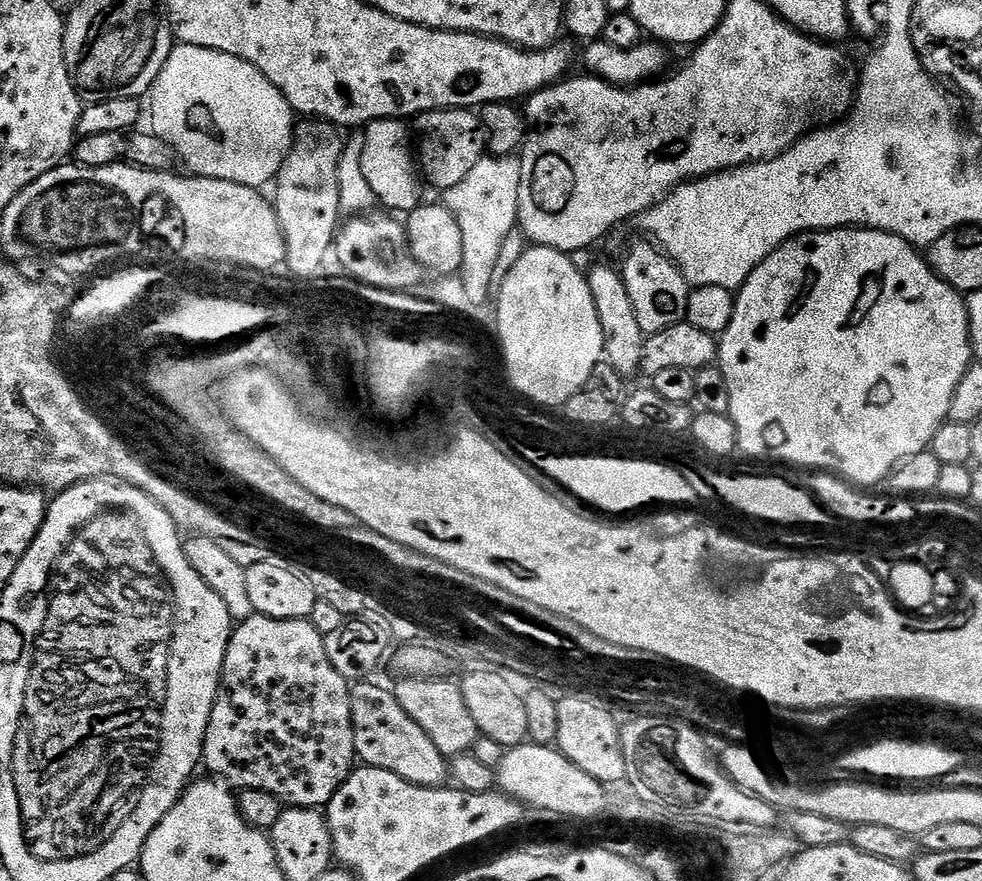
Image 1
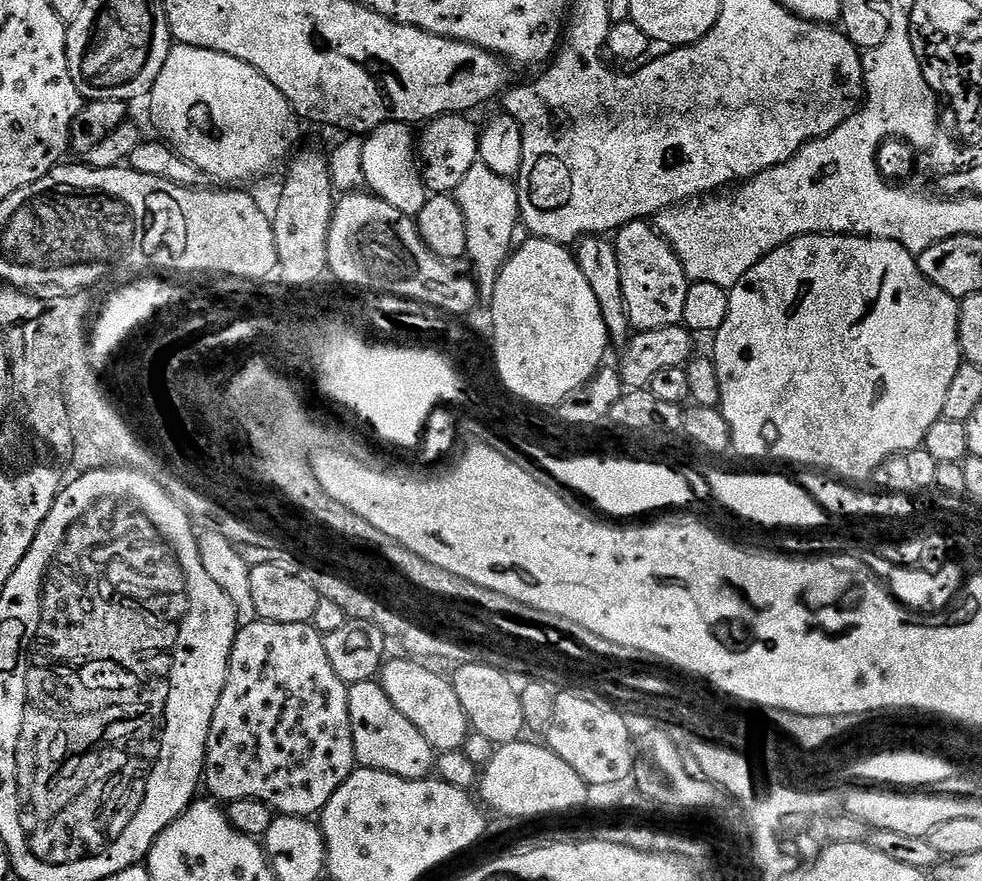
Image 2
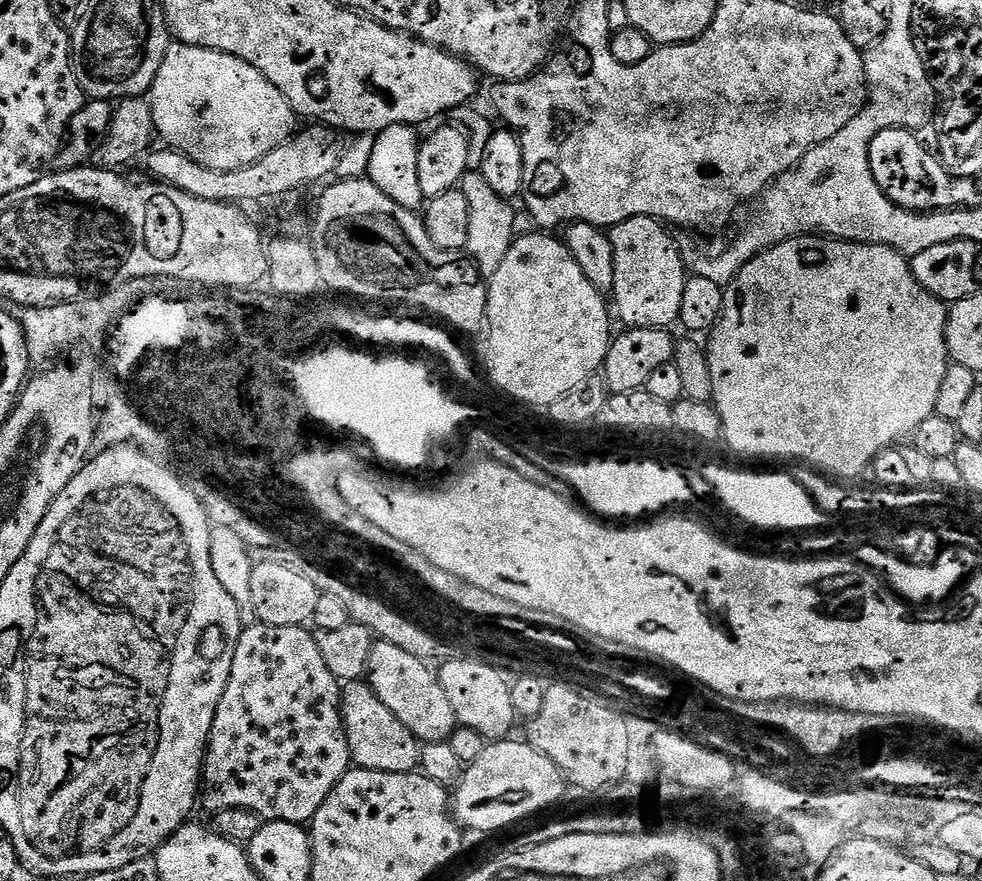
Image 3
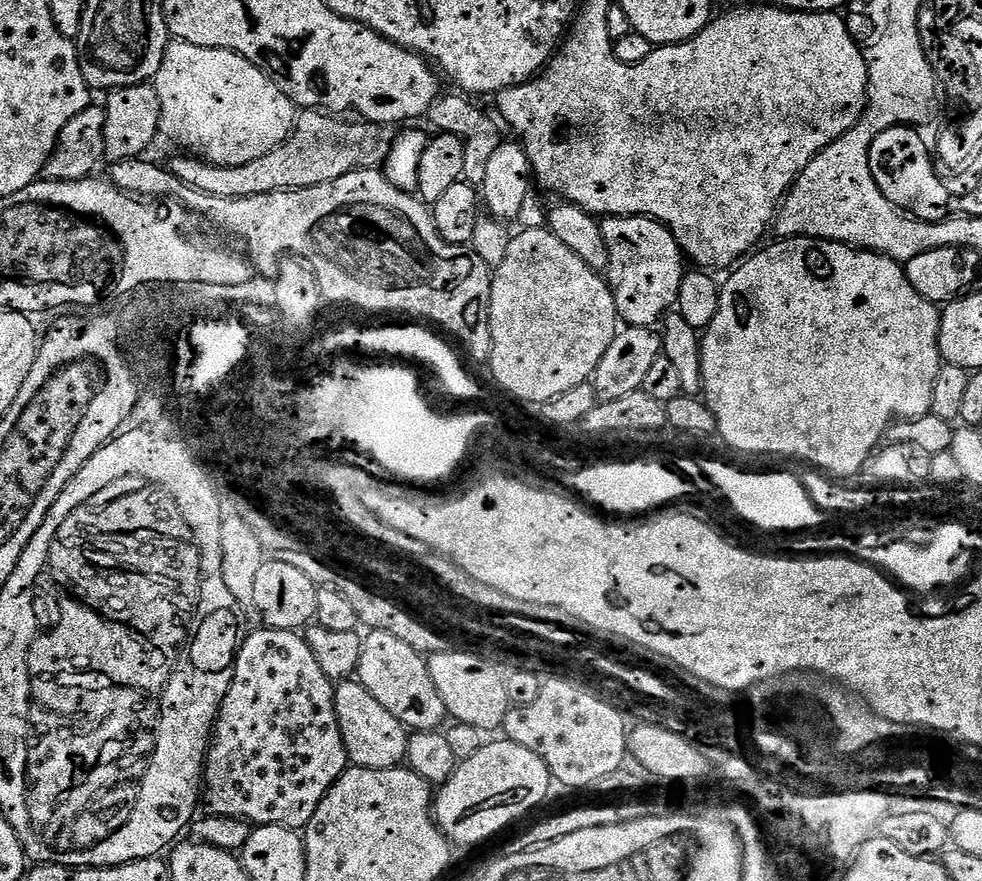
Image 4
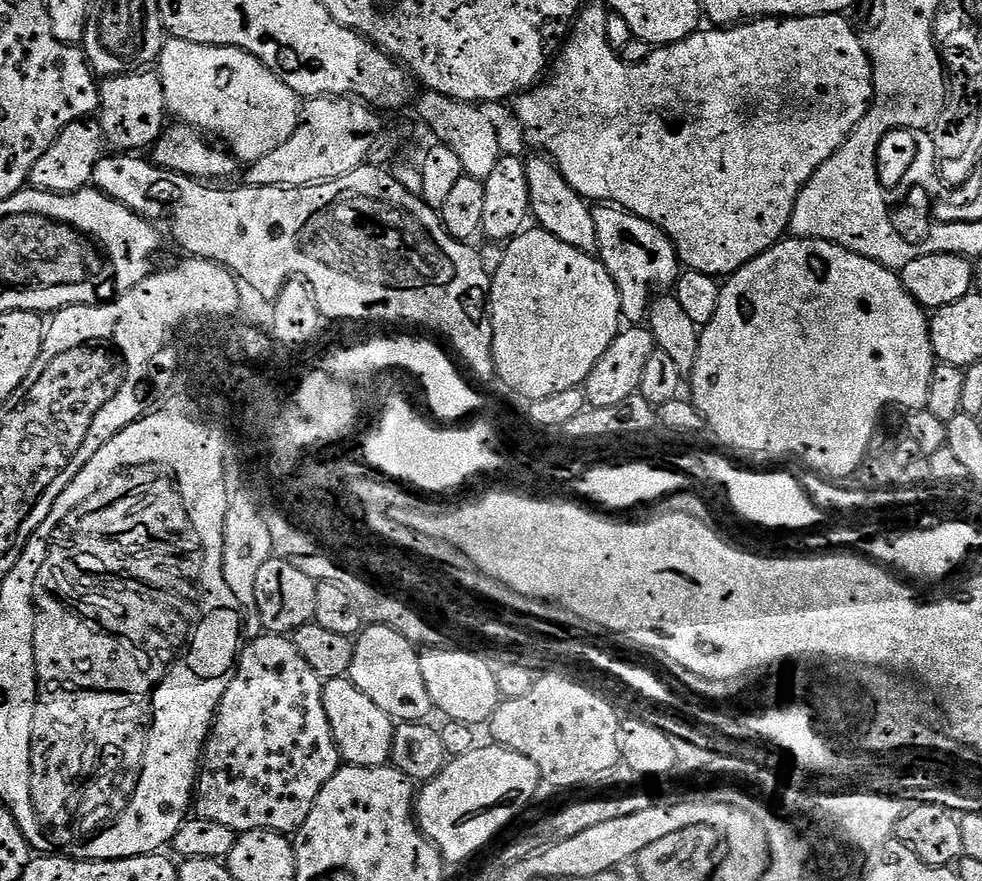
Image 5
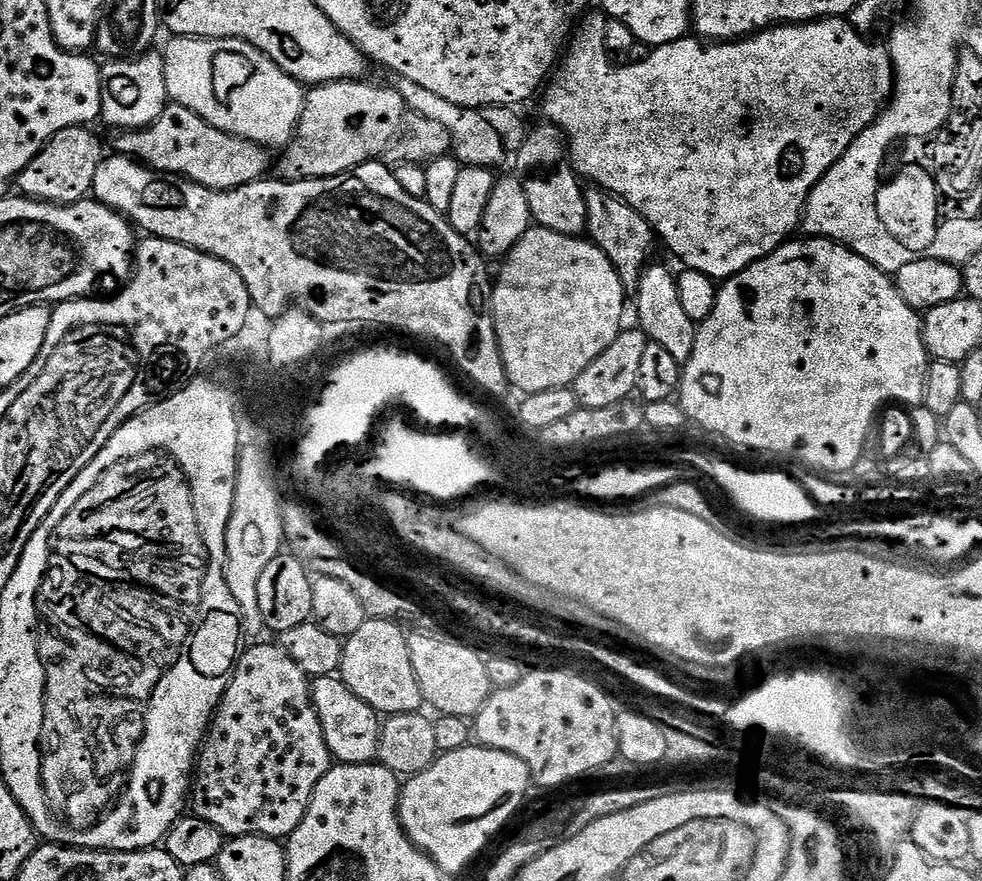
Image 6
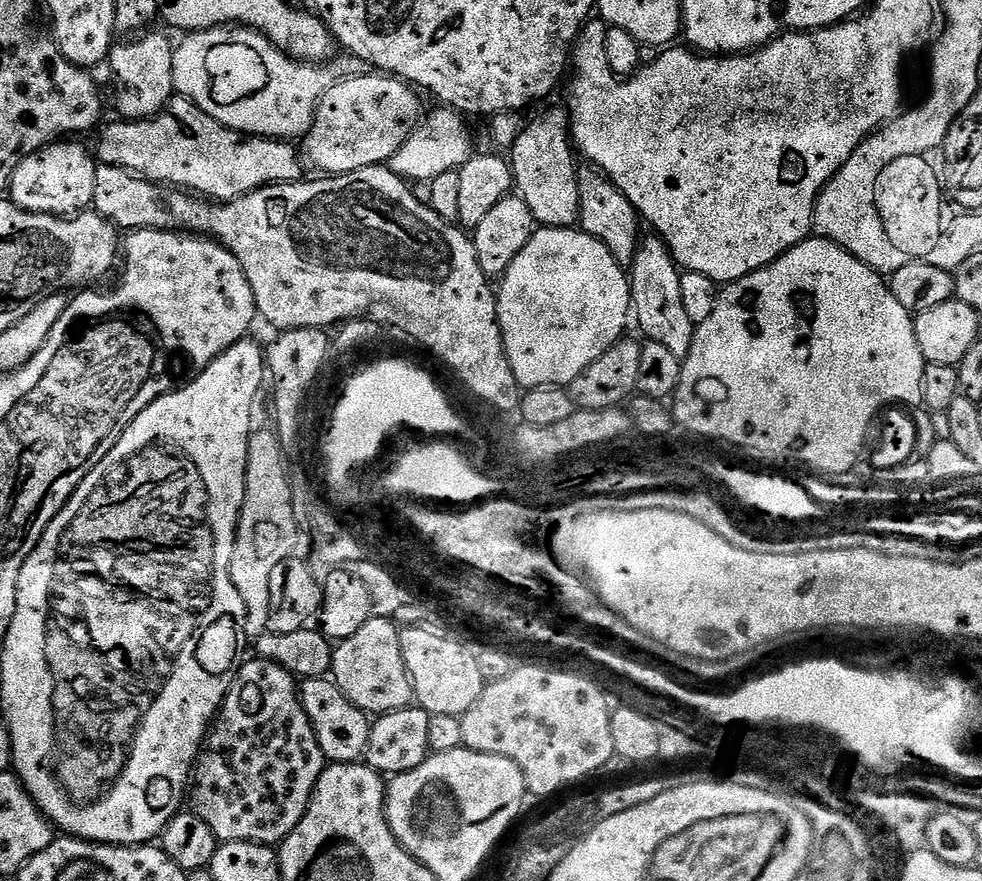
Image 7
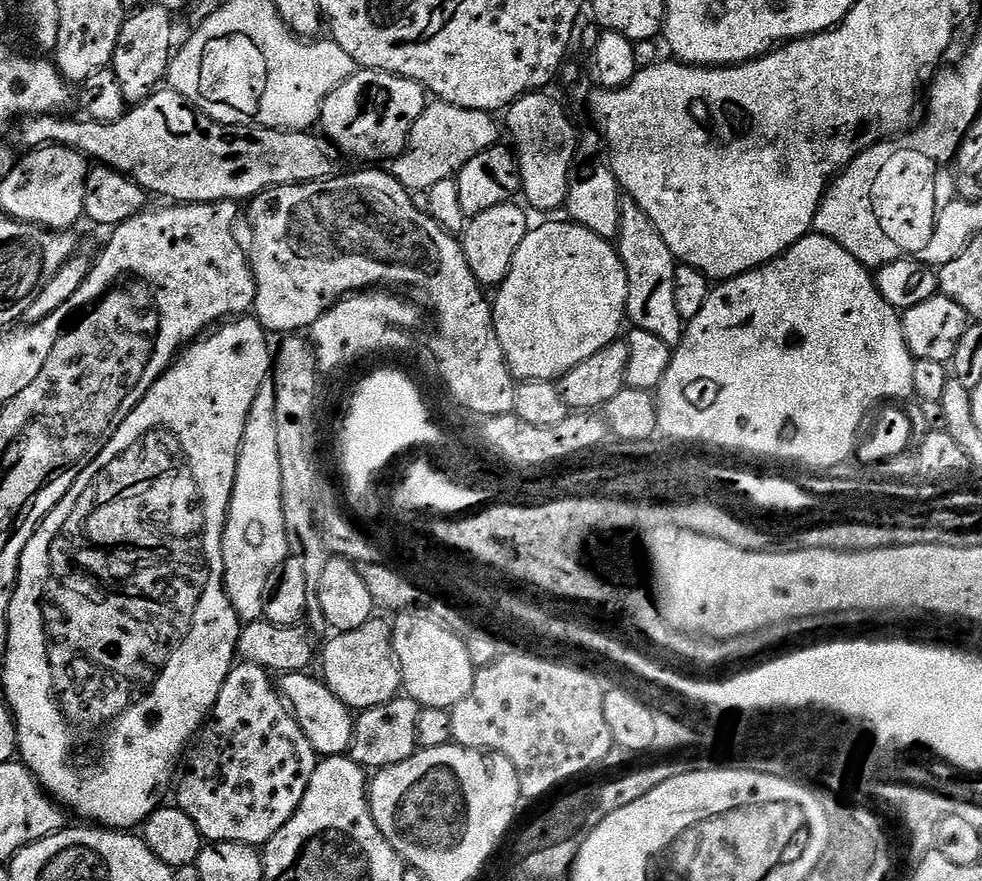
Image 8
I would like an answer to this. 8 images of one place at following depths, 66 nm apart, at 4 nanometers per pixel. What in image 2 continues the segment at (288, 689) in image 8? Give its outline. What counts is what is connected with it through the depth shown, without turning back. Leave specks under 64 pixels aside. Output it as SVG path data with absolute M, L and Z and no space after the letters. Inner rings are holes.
M367 680L348 689L348 710L353 730L355 763L361 768L398 774L407 780L427 780L434 772L434 750L414 722L402 715L402 710L390 702L379 683Z

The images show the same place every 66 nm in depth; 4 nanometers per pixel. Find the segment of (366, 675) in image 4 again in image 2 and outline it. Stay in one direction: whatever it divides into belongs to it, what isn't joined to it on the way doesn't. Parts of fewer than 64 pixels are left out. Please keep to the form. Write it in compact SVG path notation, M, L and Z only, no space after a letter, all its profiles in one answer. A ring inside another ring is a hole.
M389 659L381 667L378 677L380 687L390 698L390 702L394 702L398 710L402 710L402 715L410 722L414 722L415 728L422 733L422 738L426 738L426 742L430 742L430 746L437 753L463 749L470 725L466 718L466 710L462 710L462 702L454 690L451 679L447 675L439 676L432 669L435 667L419 659L403 659Z

